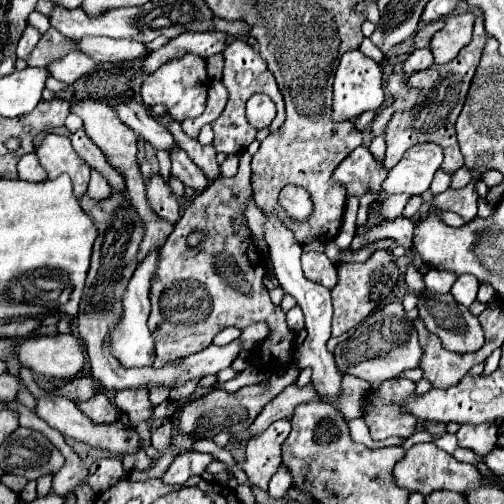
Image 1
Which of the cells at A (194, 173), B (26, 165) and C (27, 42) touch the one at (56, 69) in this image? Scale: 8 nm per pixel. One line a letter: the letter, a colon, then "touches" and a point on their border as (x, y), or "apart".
A: apart
B: apart
C: apart

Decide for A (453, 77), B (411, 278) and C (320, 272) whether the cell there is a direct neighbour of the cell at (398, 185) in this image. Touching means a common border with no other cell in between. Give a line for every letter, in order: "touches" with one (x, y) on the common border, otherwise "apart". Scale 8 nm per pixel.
A: touches (422, 143)
B: apart
C: apart

